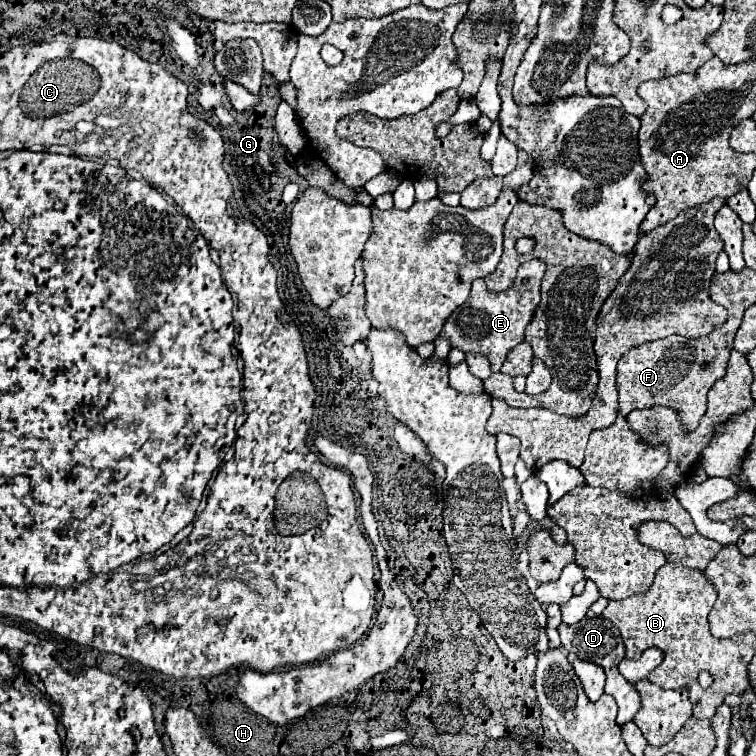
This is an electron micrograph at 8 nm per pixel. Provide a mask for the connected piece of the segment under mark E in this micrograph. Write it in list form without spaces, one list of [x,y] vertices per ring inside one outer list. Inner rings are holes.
[[[527,261],[519,267],[513,285],[501,293],[489,291],[483,279],[475,279],[469,299],[447,319],[443,333],[439,337],[449,339],[453,347],[459,347],[463,353],[467,353],[465,363],[469,365],[469,371],[475,377],[485,381],[491,375],[491,371],[497,373],[509,351],[523,341],[523,331],[531,321],[535,307],[539,305],[539,287],[543,273],[545,273],[543,261]],[[489,363],[491,363],[491,371],[489,371]]]

